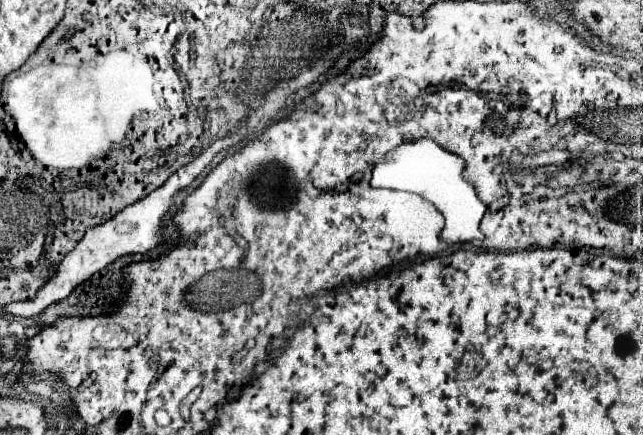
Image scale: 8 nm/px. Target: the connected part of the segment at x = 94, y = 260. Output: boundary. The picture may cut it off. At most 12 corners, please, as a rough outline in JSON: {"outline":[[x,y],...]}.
{"outline":[[237,134],[213,142],[163,186],[87,228],[37,296],[3,306],[37,316],[119,256],[161,244],[171,198]]}

